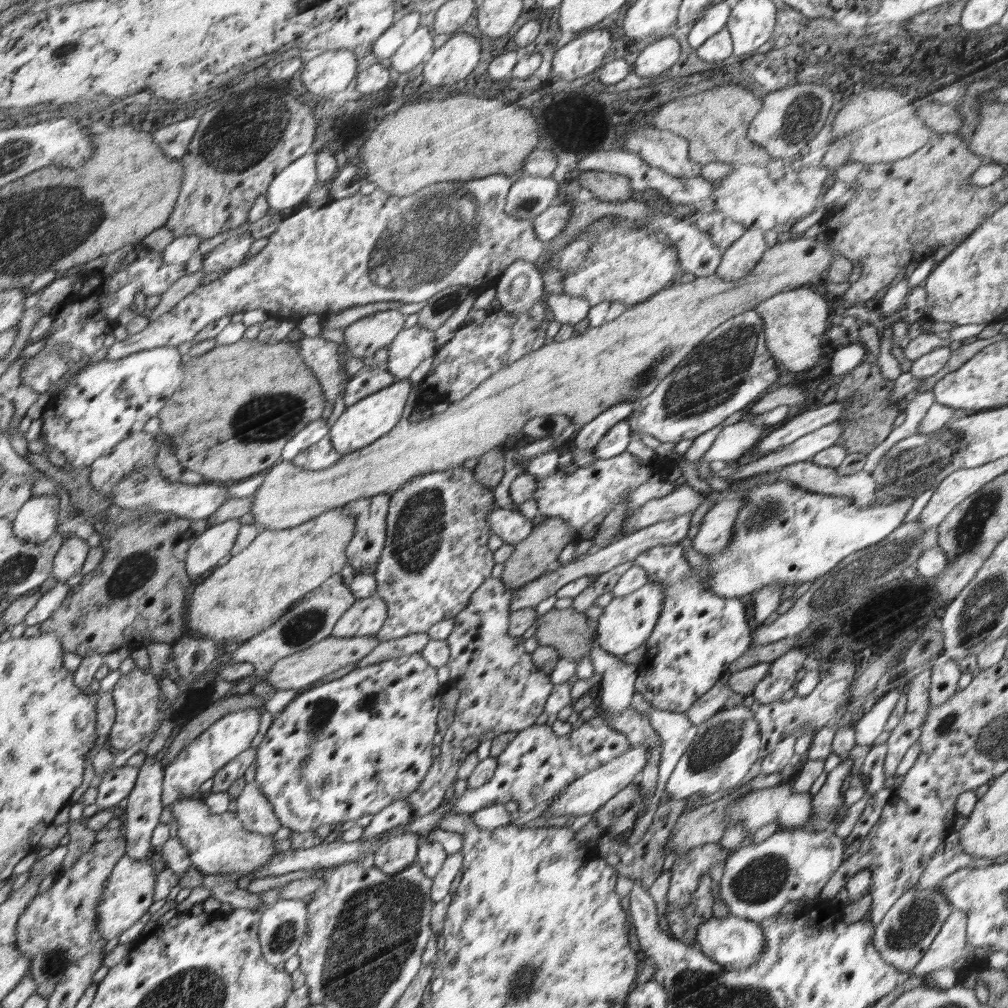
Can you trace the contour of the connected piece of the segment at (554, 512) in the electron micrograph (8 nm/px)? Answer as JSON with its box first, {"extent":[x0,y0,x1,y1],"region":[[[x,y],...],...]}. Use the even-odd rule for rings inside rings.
{"extent":[534,450,678,541],"region":[[[627,450],[612,458],[597,459],[590,466],[580,466],[569,474],[561,472],[551,477],[538,479],[534,491],[534,500],[538,506],[540,518],[562,518],[574,529],[571,541],[579,538],[579,530],[596,515],[611,511],[613,506],[626,501],[628,508],[625,520],[646,502],[653,498],[662,498],[674,491],[676,478],[669,479],[671,472],[677,472],[678,462],[668,457],[658,457],[650,466],[640,466],[636,458]]]}

